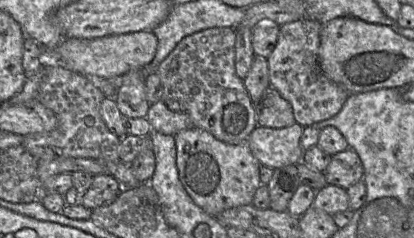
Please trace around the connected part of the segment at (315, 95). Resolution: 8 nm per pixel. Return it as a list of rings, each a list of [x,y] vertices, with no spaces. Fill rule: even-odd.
[[[296,20],[280,26],[275,48],[269,55],[269,81],[292,106],[295,122],[303,127],[335,116],[343,107],[348,91],[332,82],[319,63],[322,24],[315,20]]]

